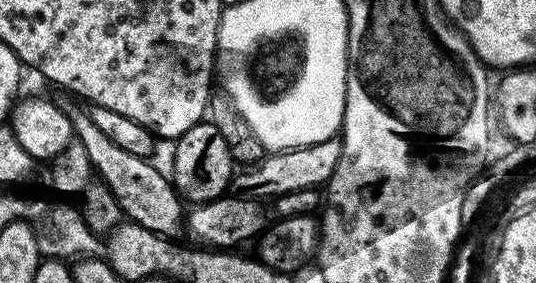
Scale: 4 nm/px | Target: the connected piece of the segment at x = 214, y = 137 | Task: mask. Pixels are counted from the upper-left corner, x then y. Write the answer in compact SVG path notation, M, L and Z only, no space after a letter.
M200 121L197 126L190 127L185 134L179 136L173 148L175 152L171 181L184 201L192 205L207 204L226 195L235 176L235 159L228 148L223 131L215 123Z

